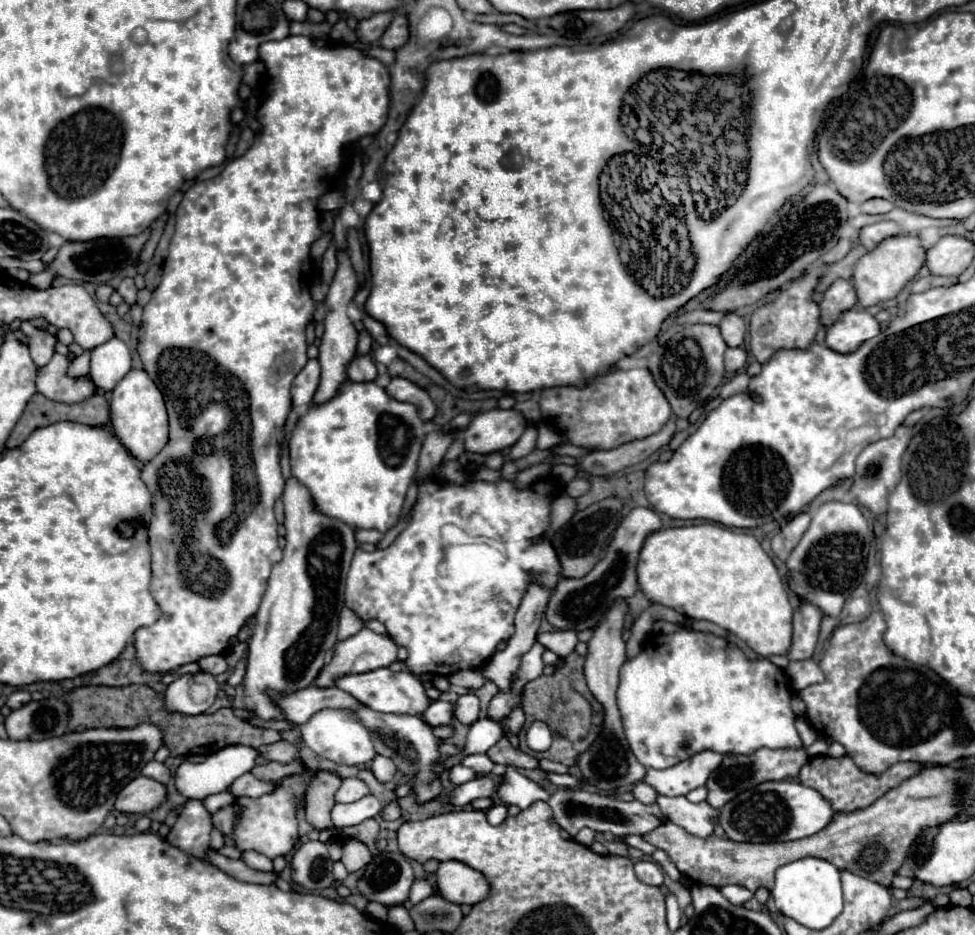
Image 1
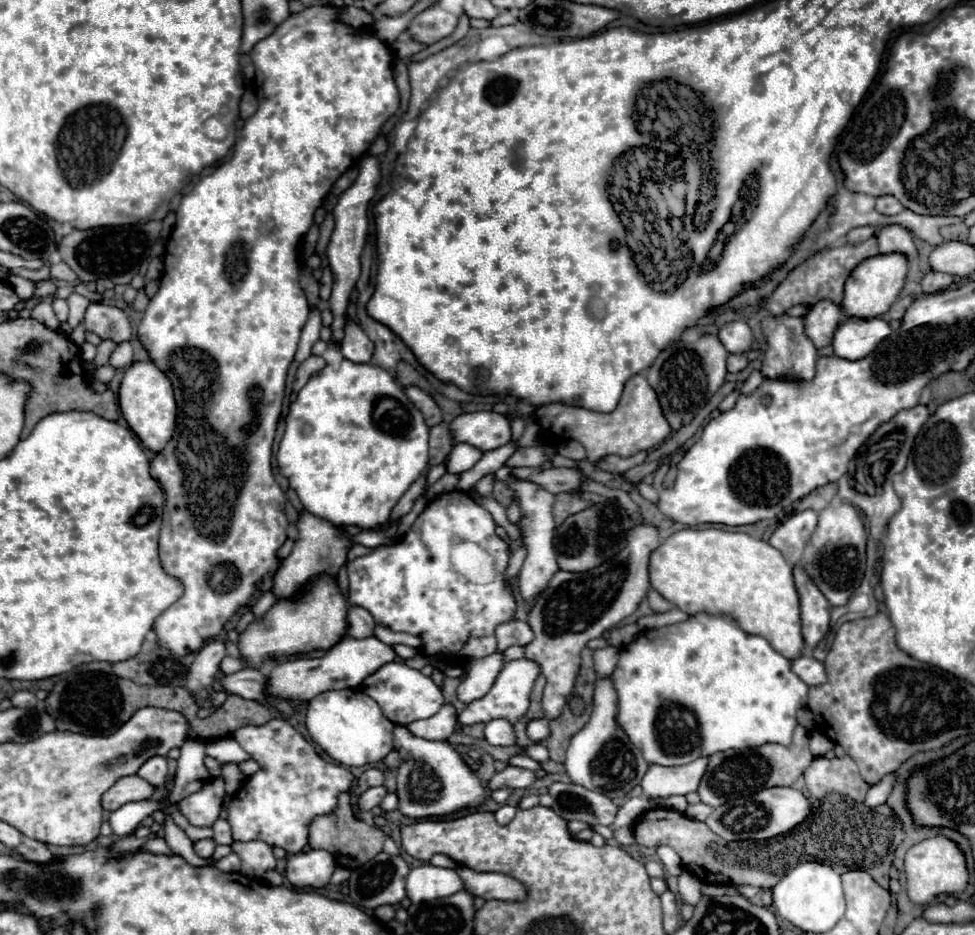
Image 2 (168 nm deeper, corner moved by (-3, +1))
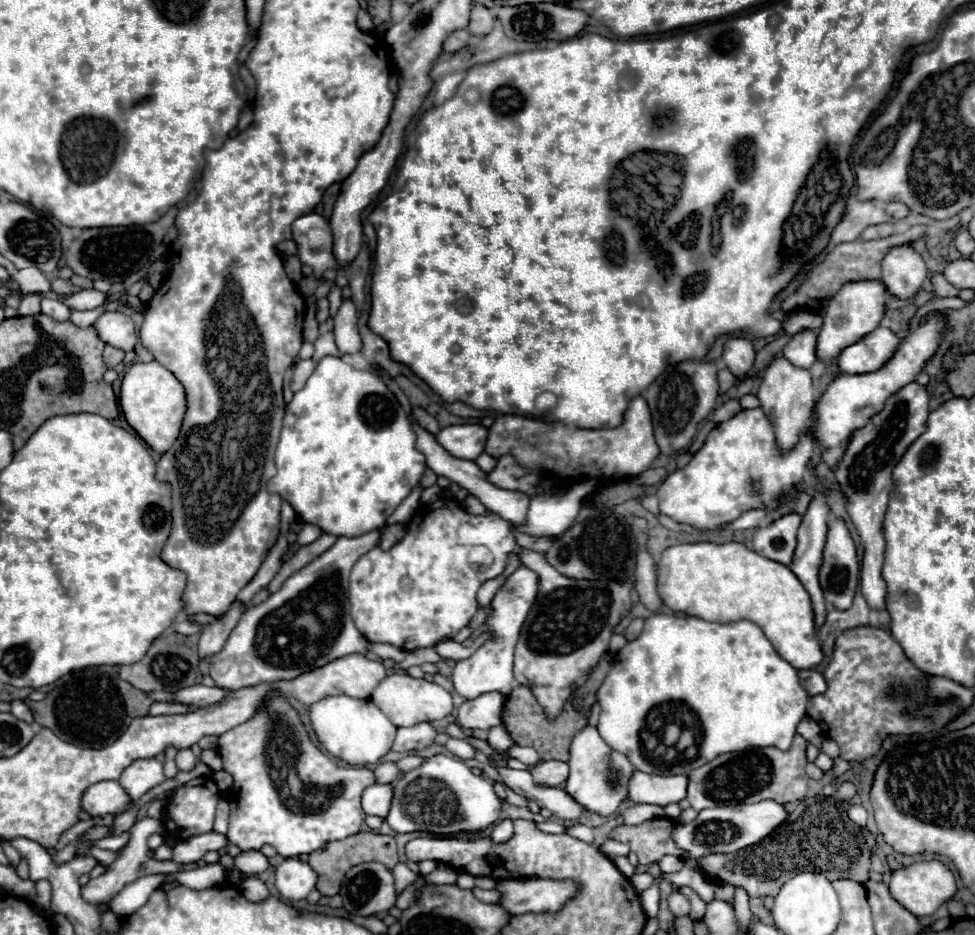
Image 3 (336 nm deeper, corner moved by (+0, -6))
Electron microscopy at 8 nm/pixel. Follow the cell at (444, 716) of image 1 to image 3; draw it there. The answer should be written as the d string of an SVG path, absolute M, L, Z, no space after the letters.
M422 722L422 724L410 726L410 728L398 728L392 750L396 750L396 752L424 750L434 744L436 736L438 736L438 730L430 722Z

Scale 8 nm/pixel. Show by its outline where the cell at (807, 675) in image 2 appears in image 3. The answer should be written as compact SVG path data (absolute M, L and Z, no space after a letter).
M814 668L800 670L798 676L800 676L800 684L804 684L804 688L806 688L806 692L810 696L822 694L826 690L826 680L824 680L824 676L818 670L814 670Z

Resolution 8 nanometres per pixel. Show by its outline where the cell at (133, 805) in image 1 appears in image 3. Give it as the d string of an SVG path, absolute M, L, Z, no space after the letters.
M106 780L92 784L82 796L82 808L90 816L118 816L130 806L132 798L120 788L120 782Z

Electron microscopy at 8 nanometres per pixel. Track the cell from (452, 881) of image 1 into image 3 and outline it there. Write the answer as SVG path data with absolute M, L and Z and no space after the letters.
M524 878L524 880L500 880L500 906L510 914L526 912L558 912L568 898L576 894L576 884L572 880L544 880L544 878Z

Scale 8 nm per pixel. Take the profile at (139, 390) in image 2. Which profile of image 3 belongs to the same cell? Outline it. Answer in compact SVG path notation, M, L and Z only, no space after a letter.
M156 360L152 362L136 362L132 364L122 380L120 390L120 408L124 412L126 422L136 430L136 434L158 454L164 454L178 438L182 418L186 412L184 388L176 380L172 372L168 372Z

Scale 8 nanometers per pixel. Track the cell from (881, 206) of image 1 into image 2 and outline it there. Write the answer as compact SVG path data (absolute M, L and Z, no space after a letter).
M885 195L885 197L877 197L875 209L877 209L879 213L883 213L883 215L897 215L897 213L901 213L905 207L903 207L895 197Z

